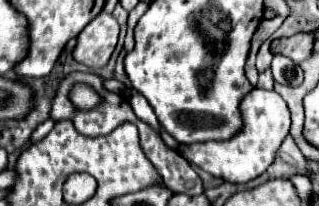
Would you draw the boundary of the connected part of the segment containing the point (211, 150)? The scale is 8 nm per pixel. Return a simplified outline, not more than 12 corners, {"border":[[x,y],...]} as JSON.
{"border":[[274,90],[240,102],[232,140],[180,146],[190,164],[226,182],[258,178],[290,130]]}

